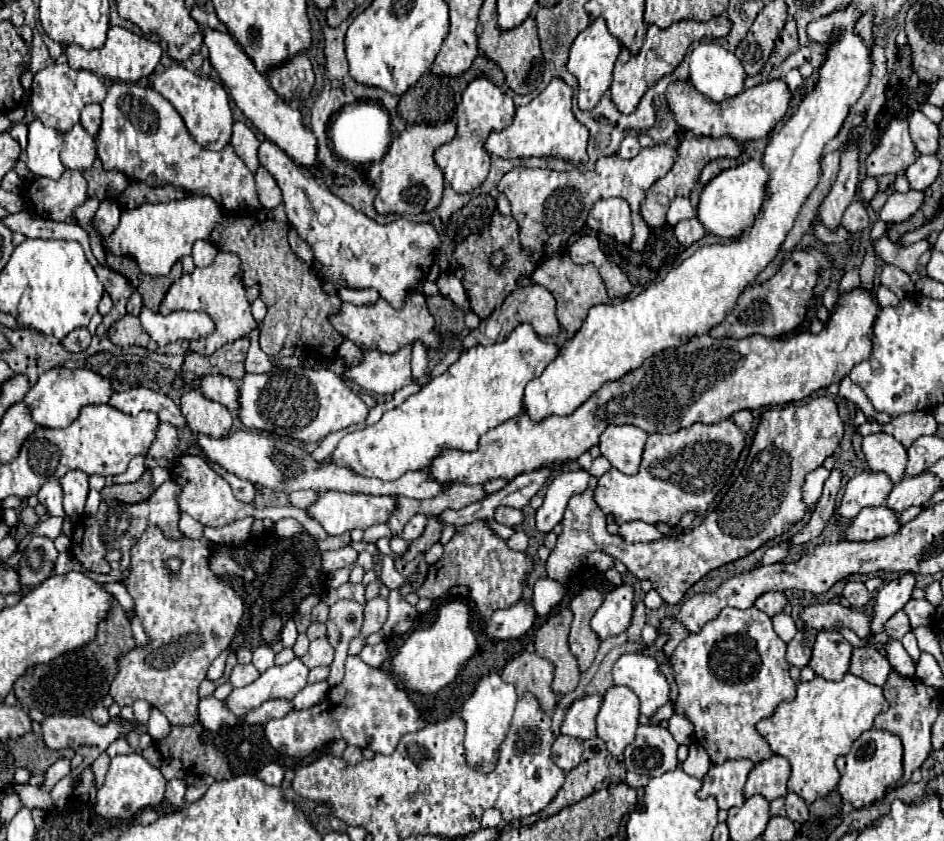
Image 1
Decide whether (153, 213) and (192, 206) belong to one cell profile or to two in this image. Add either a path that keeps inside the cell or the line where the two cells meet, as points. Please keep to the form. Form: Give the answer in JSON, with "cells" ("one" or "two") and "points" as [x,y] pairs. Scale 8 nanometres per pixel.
{"cells":"one","points":[[172,213]]}

